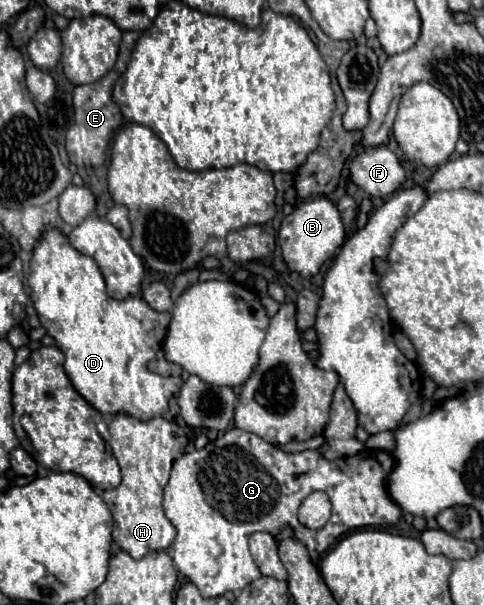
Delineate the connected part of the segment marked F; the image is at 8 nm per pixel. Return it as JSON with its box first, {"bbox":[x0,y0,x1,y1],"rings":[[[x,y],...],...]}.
{"bbox":[350,145,406,197],"rings":[[[384,145],[360,151],[350,161],[350,177],[372,197],[392,195],[406,181],[406,171],[398,157]]]}

